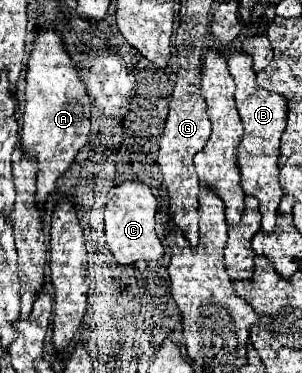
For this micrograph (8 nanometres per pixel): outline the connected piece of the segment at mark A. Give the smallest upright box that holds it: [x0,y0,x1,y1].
[23,30,89,206]

